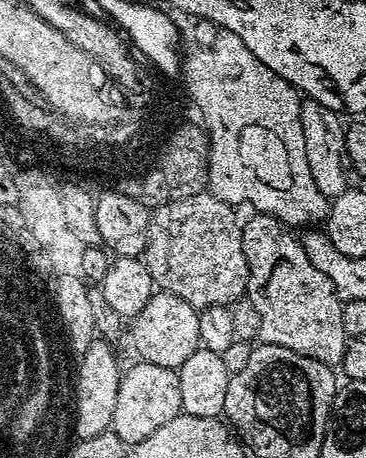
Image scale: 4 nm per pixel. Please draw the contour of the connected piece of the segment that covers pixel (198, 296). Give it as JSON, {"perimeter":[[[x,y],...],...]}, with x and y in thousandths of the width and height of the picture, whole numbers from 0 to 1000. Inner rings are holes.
{"perimeter":[[[557,415],[533,428],[500,430],[432,443],[410,469],[407,517],[391,566],[413,598],[421,622],[443,638],[464,638],[525,672],[609,664],[634,668],[672,644],[680,627],[680,583],[675,555],[664,555],[661,491],[648,489],[639,448],[585,428],[579,417]]]}

